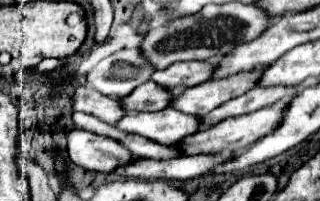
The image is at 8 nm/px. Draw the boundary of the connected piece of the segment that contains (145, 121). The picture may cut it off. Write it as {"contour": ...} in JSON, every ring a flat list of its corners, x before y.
{"contour":[[166,108,160,112,128,112,118,122,118,128,130,134,144,134,144,138,160,144,174,144,186,136,196,134,202,128,202,122,200,116]]}

